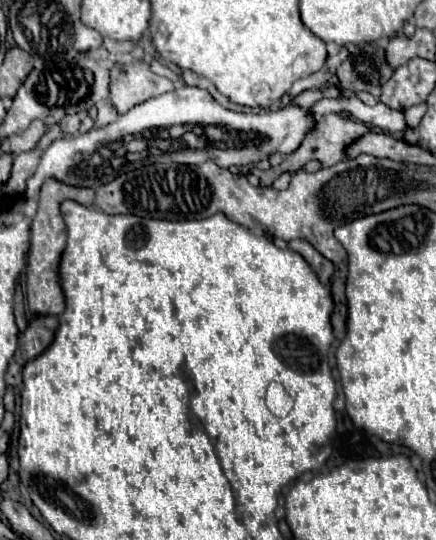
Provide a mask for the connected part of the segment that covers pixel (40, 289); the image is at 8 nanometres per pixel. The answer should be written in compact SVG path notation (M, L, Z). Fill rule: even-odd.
M55 178L45 180L39 198L39 212L31 226L31 252L27 260L27 304L33 316L59 316L65 310L65 296L59 282L59 260L67 244L65 222L59 206L63 200L77 200L83 206L91 206L95 192L89 188L73 188Z

